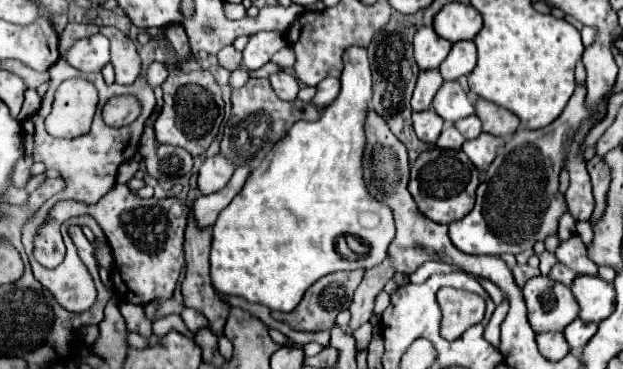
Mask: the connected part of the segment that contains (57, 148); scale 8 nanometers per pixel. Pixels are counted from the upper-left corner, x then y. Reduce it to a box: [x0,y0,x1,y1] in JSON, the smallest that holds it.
[22,59,156,223]

